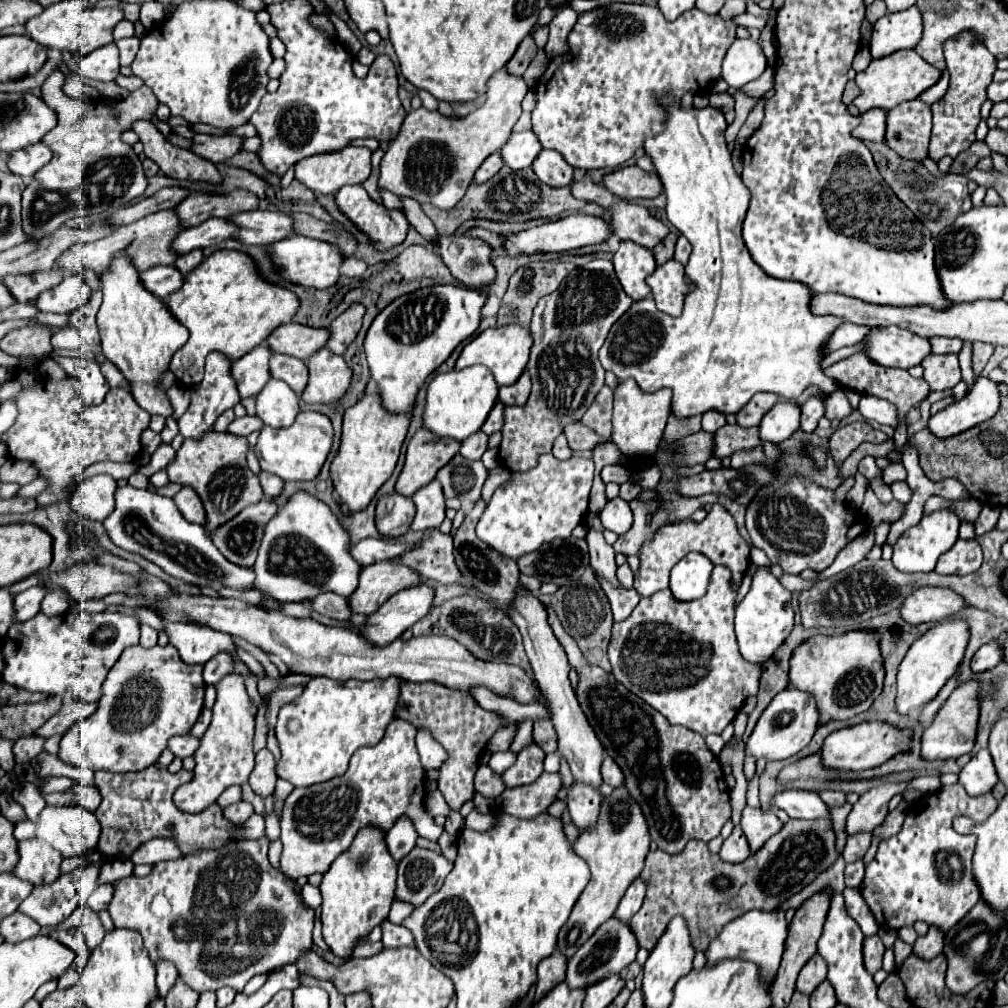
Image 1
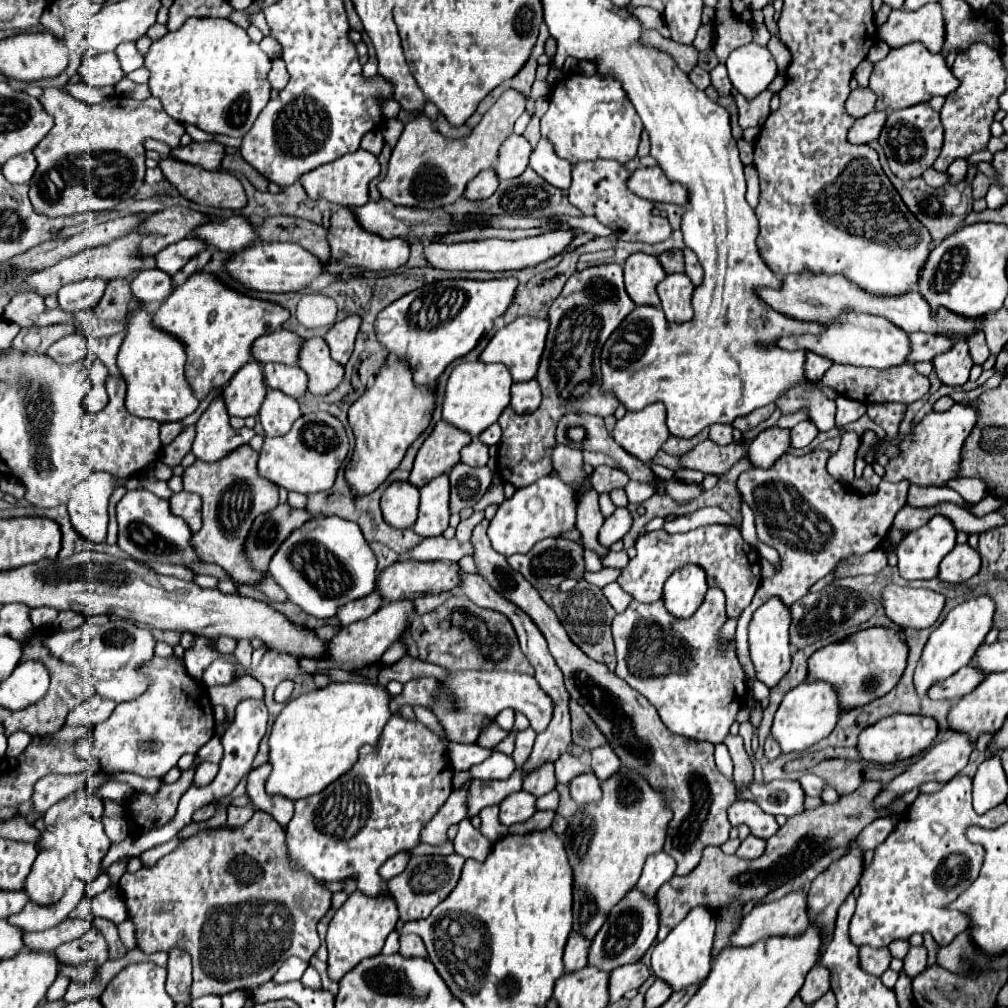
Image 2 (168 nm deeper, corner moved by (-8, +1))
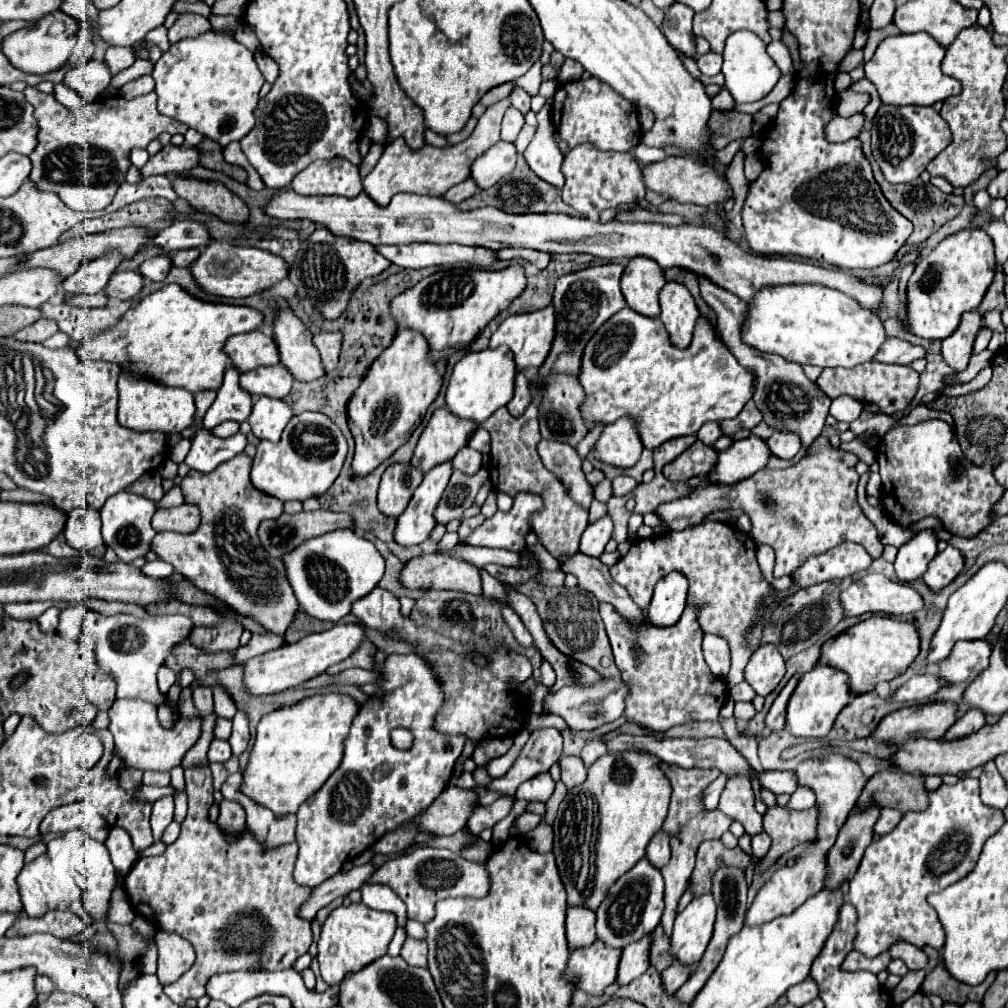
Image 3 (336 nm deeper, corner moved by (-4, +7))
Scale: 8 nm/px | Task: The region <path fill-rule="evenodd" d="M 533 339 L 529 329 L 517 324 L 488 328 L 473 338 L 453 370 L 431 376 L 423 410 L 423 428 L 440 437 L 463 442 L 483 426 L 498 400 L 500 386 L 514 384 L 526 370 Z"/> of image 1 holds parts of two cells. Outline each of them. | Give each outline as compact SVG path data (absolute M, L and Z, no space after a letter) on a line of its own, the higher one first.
M517 324L506 327L488 328L483 330L477 338L473 338L455 362L454 369L463 370L473 365L482 365L491 370L495 383L500 386L514 384L526 370L527 361L530 357L530 348L533 339L529 329L522 328Z
M473 365L463 370L450 370L431 376L423 410L423 428L440 437L463 442L483 426L498 400L499 385L491 370Z

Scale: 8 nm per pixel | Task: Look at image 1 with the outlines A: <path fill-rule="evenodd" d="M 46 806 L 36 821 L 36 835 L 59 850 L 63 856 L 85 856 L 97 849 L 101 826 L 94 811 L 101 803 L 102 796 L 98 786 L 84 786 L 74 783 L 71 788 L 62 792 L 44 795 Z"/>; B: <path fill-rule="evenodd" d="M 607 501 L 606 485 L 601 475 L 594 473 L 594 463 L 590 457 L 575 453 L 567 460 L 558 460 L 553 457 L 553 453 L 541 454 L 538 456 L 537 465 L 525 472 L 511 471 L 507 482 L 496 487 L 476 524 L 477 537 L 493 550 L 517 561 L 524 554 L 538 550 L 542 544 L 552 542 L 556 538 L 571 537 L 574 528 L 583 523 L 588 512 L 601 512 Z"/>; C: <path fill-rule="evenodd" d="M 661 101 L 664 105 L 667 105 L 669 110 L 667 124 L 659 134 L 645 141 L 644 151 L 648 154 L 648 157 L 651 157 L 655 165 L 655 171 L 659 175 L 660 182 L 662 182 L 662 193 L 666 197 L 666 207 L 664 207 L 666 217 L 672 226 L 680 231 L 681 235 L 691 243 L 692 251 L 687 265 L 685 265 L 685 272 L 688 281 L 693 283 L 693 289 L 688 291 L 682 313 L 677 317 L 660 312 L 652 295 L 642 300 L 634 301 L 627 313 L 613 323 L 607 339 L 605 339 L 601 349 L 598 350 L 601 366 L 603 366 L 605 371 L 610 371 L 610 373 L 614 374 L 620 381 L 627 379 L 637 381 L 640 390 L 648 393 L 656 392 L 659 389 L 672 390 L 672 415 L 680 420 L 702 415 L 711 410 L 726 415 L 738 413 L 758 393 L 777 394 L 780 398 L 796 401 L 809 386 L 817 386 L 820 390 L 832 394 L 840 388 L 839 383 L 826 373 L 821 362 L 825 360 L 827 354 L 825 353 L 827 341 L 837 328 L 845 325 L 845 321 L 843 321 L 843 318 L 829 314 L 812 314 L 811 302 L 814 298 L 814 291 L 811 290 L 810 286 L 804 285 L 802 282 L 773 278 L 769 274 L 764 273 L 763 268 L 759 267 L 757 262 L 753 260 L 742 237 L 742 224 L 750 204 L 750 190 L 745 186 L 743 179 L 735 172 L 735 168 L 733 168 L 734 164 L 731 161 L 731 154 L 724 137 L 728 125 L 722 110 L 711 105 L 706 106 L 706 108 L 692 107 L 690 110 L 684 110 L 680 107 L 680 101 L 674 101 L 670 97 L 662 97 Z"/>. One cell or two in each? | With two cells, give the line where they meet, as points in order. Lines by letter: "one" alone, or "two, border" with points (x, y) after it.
A: two, border (47, 805), (79, 804), (93, 812)
B: two, border (594, 473), (588, 497), (589, 511)
C: one

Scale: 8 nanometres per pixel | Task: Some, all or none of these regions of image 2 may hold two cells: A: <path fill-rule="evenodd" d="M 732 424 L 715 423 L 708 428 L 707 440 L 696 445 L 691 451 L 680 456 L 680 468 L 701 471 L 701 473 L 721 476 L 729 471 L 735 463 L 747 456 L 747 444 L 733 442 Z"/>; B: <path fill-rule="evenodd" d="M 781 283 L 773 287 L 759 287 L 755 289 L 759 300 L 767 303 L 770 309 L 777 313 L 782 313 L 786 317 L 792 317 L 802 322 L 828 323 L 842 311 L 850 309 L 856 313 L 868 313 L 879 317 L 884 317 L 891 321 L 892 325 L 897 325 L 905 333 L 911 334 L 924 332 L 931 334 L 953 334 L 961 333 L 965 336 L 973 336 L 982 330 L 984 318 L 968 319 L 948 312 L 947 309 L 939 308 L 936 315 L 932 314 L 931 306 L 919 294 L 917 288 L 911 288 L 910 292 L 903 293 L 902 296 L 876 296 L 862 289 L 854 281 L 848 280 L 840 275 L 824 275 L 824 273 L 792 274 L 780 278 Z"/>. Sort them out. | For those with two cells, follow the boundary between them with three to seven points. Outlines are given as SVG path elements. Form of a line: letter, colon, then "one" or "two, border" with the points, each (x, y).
A: two, border (708, 438), (722, 445), (732, 442)
B: one

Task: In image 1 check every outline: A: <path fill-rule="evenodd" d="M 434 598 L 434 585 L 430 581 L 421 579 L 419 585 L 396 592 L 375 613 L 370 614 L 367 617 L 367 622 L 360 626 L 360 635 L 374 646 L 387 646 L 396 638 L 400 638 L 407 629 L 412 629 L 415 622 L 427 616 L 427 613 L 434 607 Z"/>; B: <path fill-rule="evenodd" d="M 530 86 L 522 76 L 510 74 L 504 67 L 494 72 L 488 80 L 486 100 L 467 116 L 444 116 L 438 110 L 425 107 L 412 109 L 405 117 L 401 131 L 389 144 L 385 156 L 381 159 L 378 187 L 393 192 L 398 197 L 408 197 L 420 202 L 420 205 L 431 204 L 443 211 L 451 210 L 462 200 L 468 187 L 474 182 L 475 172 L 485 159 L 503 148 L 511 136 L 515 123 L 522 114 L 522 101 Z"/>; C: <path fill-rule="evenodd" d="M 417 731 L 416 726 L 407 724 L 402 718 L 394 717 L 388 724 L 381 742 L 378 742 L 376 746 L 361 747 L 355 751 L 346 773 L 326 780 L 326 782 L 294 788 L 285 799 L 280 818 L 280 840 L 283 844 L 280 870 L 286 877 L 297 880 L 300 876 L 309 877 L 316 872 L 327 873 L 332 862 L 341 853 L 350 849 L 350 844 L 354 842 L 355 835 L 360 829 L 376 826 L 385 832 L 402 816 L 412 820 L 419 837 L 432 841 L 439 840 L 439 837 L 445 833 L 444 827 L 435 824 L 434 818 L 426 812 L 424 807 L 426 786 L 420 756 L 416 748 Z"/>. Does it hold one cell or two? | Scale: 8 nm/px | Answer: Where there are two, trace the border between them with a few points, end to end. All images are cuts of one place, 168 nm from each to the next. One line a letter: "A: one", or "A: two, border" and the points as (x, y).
A: one
B: one
C: one

